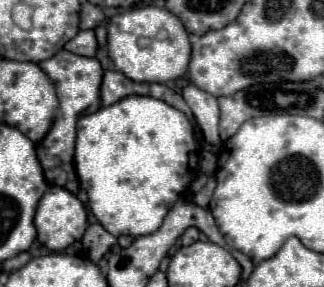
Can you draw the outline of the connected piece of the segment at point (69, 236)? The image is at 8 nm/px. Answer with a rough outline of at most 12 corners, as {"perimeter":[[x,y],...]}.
{"perimeter":[[51,186],[35,214],[37,238],[53,252],[81,240],[83,202]]}

